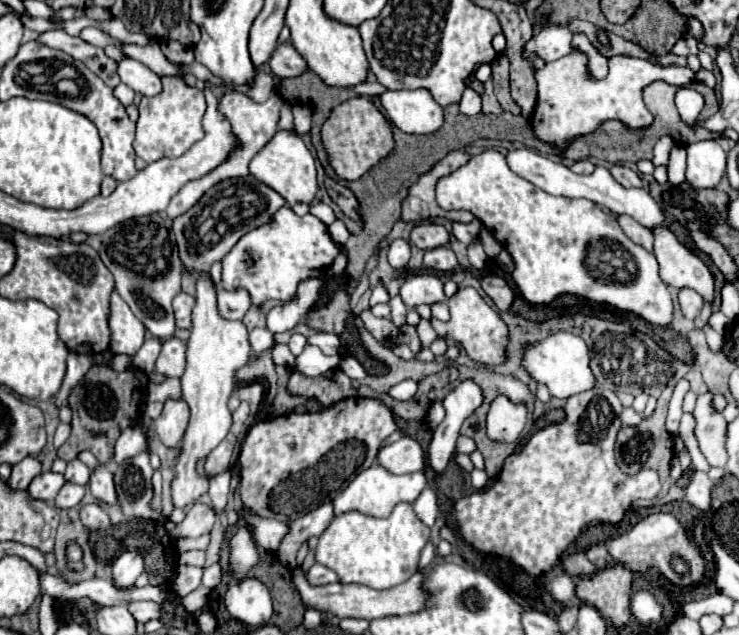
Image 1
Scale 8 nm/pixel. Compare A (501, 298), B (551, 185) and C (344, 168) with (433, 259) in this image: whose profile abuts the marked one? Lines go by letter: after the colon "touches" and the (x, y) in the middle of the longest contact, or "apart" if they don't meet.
A: apart
B: apart
C: apart

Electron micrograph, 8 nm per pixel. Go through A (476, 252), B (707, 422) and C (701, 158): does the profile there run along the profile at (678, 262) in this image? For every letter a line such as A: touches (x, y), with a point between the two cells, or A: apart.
A: apart
B: apart
C: apart

